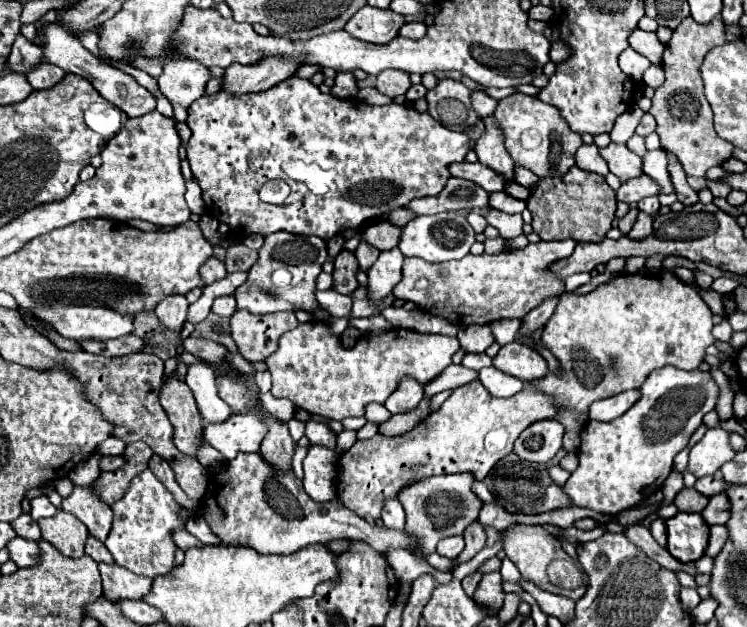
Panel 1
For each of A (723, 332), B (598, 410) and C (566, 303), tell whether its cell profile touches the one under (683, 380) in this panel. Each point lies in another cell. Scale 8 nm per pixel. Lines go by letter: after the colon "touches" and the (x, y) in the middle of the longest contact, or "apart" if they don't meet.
A: apart
B: touches (620, 415)
C: touches (662, 367)

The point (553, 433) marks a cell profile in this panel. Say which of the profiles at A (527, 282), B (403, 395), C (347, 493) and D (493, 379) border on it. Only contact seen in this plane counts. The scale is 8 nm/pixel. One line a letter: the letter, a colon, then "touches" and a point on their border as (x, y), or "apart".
A: apart
B: apart
C: touches (529, 425)
D: apart

